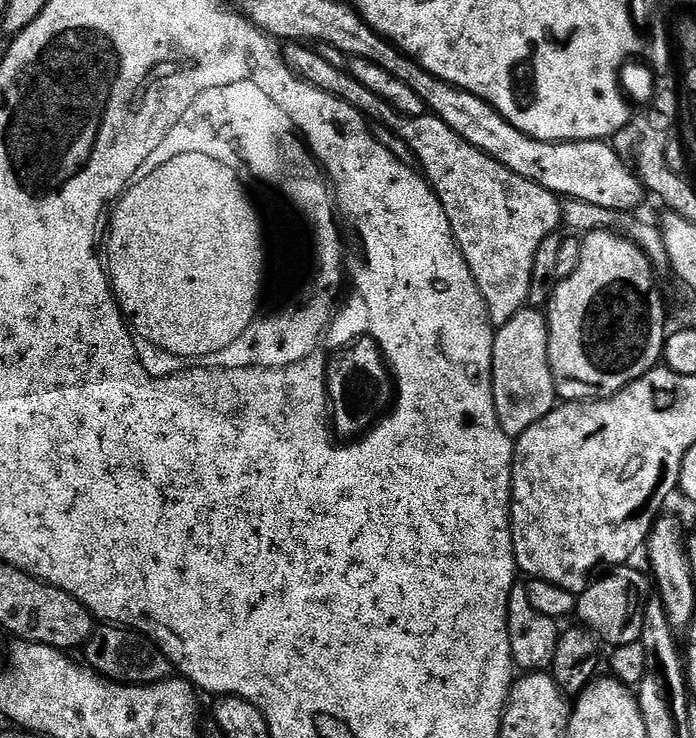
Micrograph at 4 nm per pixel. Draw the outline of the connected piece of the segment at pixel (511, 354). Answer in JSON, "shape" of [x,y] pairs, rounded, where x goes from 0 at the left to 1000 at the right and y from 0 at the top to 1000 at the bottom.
{"shape":[[[754,415],[736,427],[734,434],[723,435],[710,450],[710,474],[707,476],[707,533],[713,546],[713,560],[724,587],[744,593],[767,572],[784,566],[793,554],[800,551],[799,520],[802,511],[793,505],[787,484],[787,435],[780,421],[769,416]]]}

